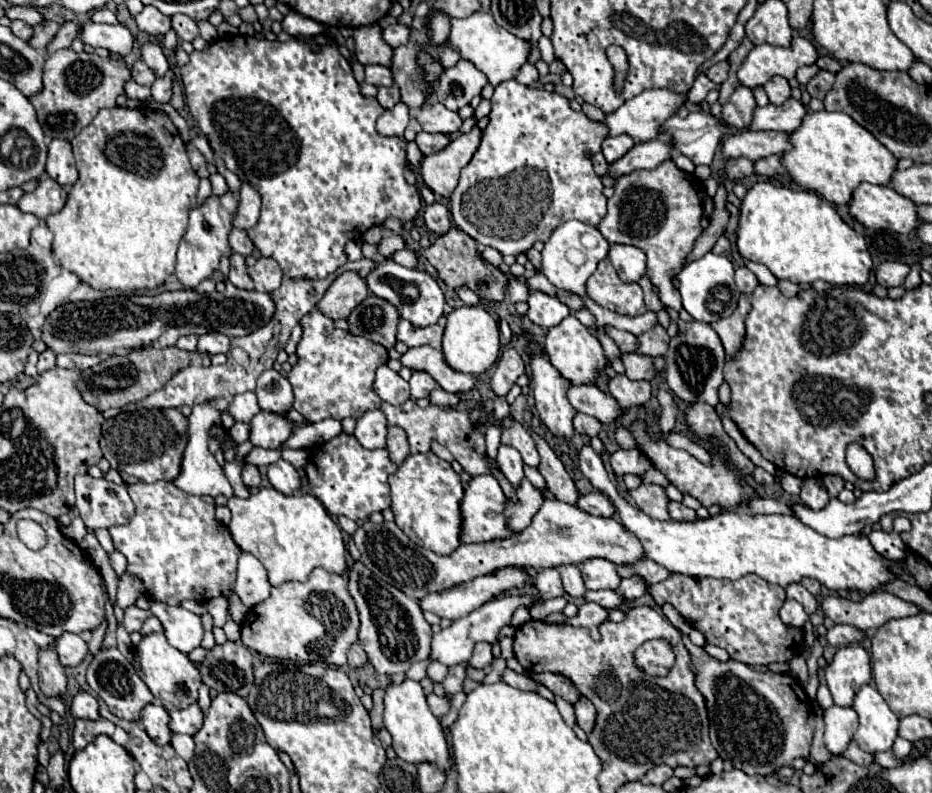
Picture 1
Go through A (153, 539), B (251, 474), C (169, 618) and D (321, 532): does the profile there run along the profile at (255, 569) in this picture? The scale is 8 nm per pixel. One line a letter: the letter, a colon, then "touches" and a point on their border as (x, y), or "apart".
A: touches (234, 584)
B: apart
C: apart
D: touches (262, 566)

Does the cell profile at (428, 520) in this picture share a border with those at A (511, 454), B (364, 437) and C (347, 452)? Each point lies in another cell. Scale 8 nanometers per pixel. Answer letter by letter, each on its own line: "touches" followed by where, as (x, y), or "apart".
A: apart
B: apart
C: touches (389, 485)

